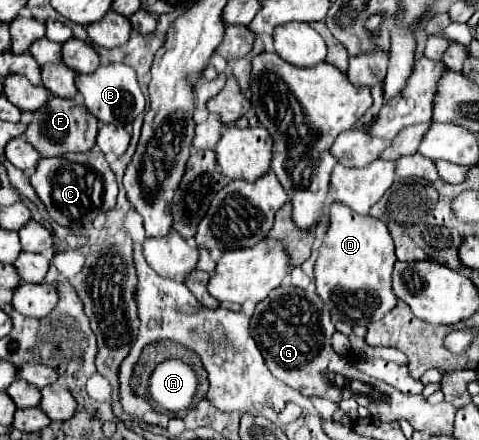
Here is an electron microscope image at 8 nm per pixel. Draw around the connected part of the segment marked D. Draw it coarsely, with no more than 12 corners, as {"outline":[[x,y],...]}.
{"outline":[[330,205],[314,283],[348,325],[396,307],[384,221]]}

